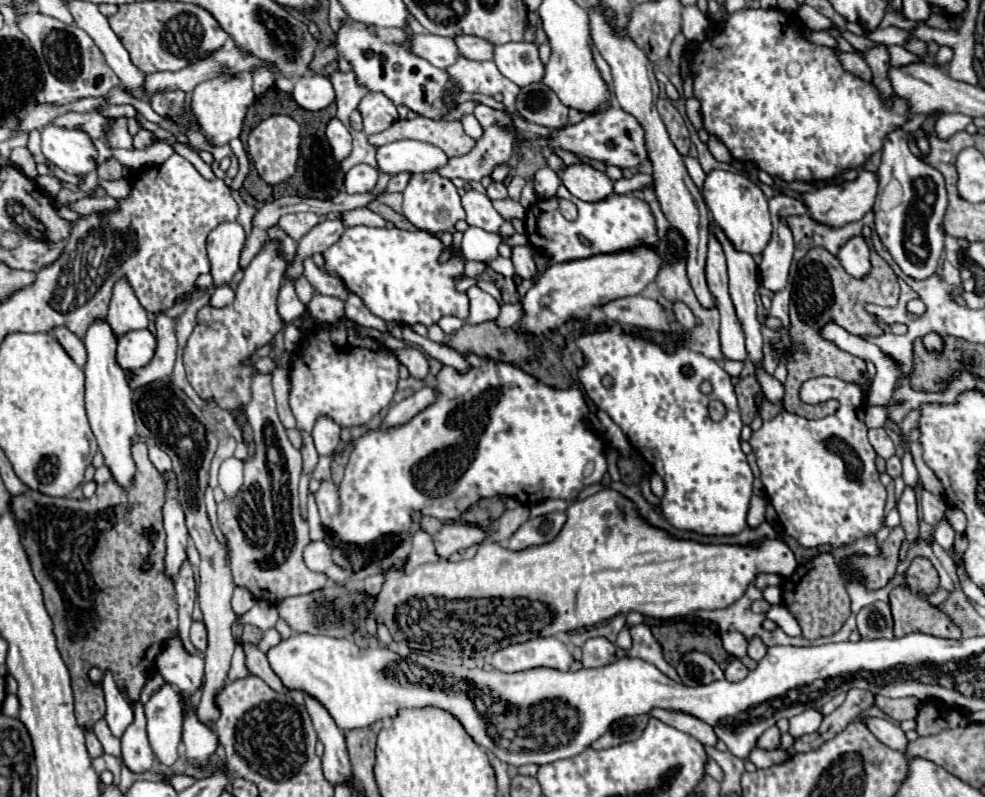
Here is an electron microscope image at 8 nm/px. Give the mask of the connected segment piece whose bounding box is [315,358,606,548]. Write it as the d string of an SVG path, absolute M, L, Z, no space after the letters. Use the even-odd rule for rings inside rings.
M486 358L480 368L468 368L462 374L452 366L442 366L438 374L440 380L434 384L438 396L434 404L424 408L402 428L364 434L354 444L339 486L322 482L315 493L321 521L326 530L336 534L342 542L370 548L386 534L404 534L410 528L413 512L439 520L458 520L470 504L486 496L512 496L524 506L534 506L544 498L572 500L586 486L604 478L606 444L586 424L588 404L578 386L558 390L542 384L514 364L490 358Z

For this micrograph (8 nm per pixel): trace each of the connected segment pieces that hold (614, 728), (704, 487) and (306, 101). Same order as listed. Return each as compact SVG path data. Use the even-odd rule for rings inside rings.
M640 714L640 716L616 720L604 736L600 736L596 742L592 742L590 748L602 750L602 748L612 748L612 746L620 746L630 740L636 740L644 732L648 718L650 718L648 714Z
M612 324L606 332L578 334L576 346L586 356L586 366L580 370L580 382L592 402L604 410L626 434L630 444L650 462L654 472L664 480L666 492L662 496L662 514L666 520L682 530L694 530L706 536L730 536L738 534L746 526L748 502L752 496L752 470L746 462L746 454L740 450L740 412L736 404L734 386L730 376L710 358L692 352L688 348L678 348L676 354L666 354L656 344L638 340L636 336L626 334L618 324ZM692 368L692 376L686 376L682 370ZM610 376L612 386L606 388L602 378ZM702 380L712 382L712 394L706 396L700 392ZM720 400L726 406L726 416L720 422L714 422L708 414L708 402Z
M324 74L298 78L292 96L298 102L298 106L302 106L304 110L312 110L312 112L322 110L336 100L334 86L330 78Z

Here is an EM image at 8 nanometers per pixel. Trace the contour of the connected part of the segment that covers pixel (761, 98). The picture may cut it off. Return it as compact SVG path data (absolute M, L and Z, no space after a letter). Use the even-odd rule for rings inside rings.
M742 8L738 12L734 12L724 30L712 38L706 38L698 48L694 48L694 60L692 60L692 72L694 72L694 96L702 102L702 120L704 120L704 128L718 136L728 150L732 152L732 156L736 160L752 160L756 162L758 168L766 170L770 176L778 176L786 182L806 182L806 180L832 180L838 178L840 172L848 170L848 168L858 168L862 166L876 150L882 148L884 136L894 130L896 126L902 126L908 120L908 112L906 112L906 104L904 100L900 100L898 96L894 96L894 104L892 110L880 100L878 90L864 80L858 80L854 76L846 76L846 72L842 72L842 66L838 64L838 58L834 56L834 52L830 52L830 48L826 46L816 46L810 44L802 38L802 22L794 12L784 12L784 10L754 10L754 8Z

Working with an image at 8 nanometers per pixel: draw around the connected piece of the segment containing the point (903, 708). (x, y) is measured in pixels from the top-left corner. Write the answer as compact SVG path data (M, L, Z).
M876 696L876 706L894 720L910 720L910 718L916 718L920 702L916 698L892 700L892 698L884 698L884 696Z

